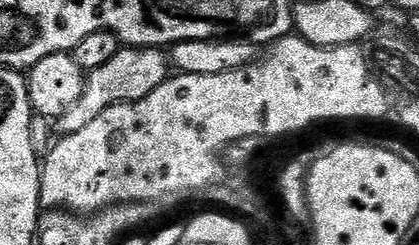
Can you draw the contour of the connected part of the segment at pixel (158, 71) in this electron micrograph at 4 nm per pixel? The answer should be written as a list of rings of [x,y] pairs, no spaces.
[[[152,46],[122,48],[118,54],[111,56],[111,60],[107,60],[107,64],[103,64],[103,68],[88,71],[85,87],[83,88],[83,96],[79,96],[79,104],[75,104],[75,108],[71,112],[63,112],[63,116],[56,119],[56,133],[63,135],[71,132],[80,132],[88,122],[97,119],[99,112],[103,112],[115,104],[134,102],[135,100],[143,100],[143,96],[151,96],[151,92],[155,92],[155,88],[159,88],[159,84],[166,82],[170,76],[171,62],[164,49]]]

